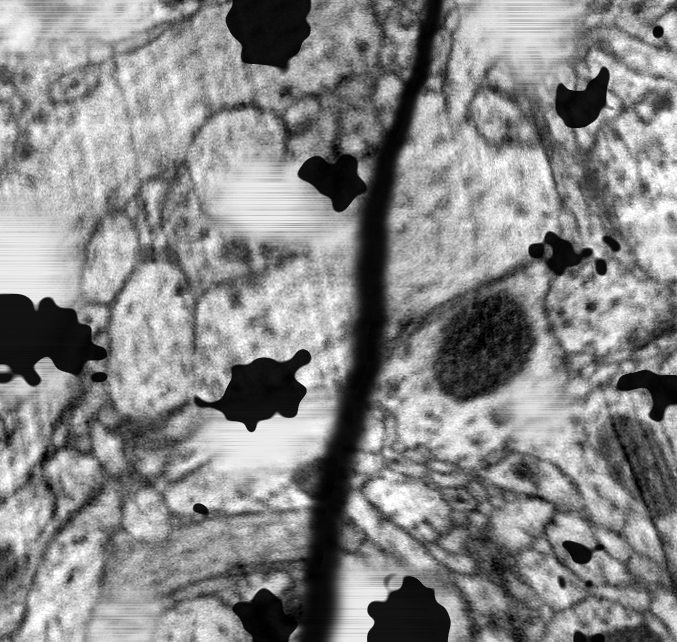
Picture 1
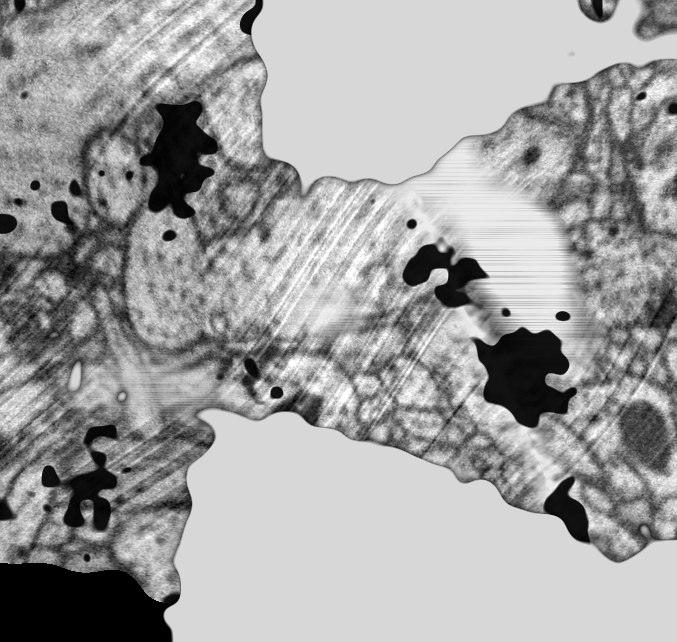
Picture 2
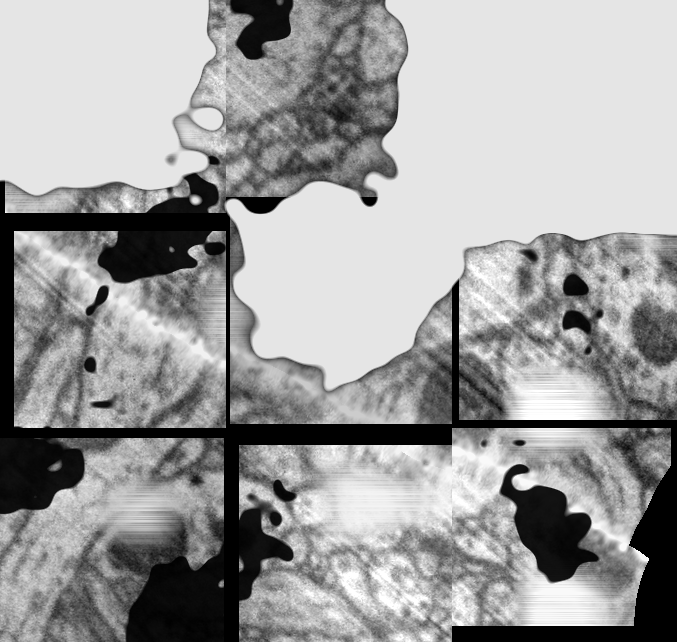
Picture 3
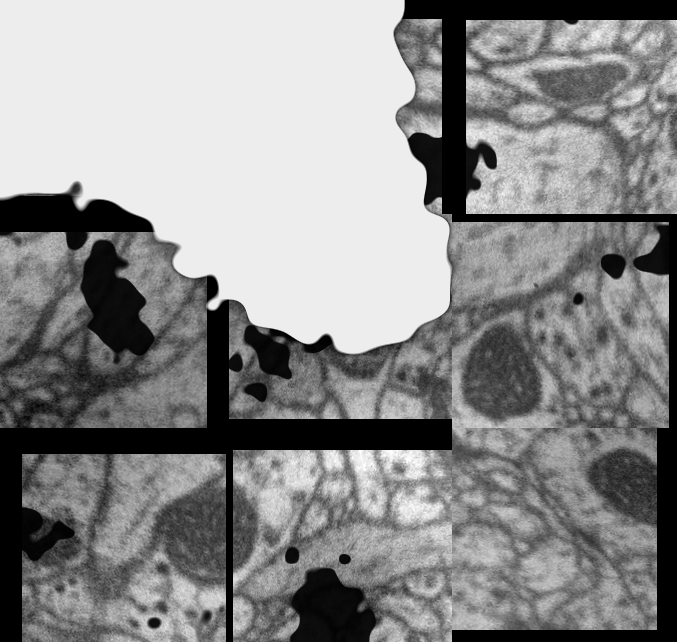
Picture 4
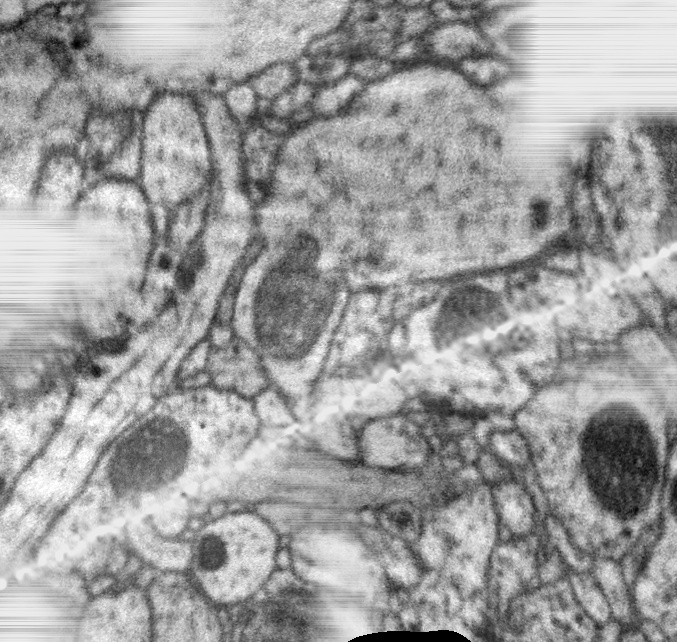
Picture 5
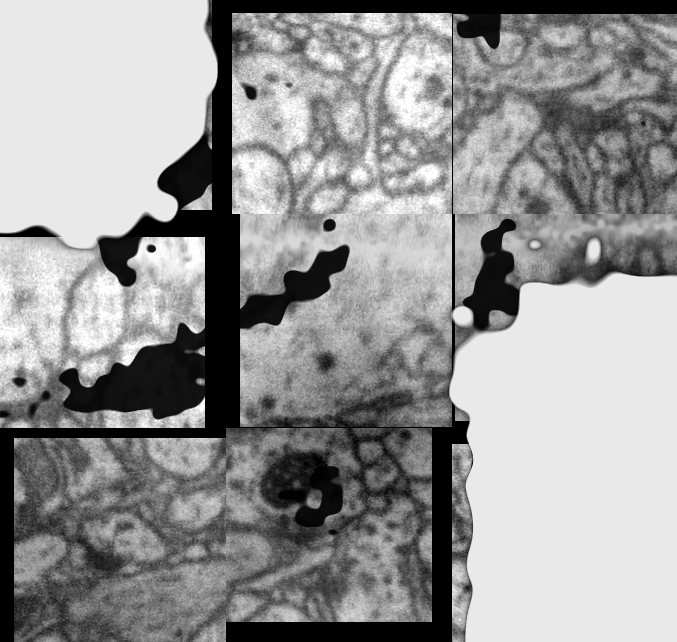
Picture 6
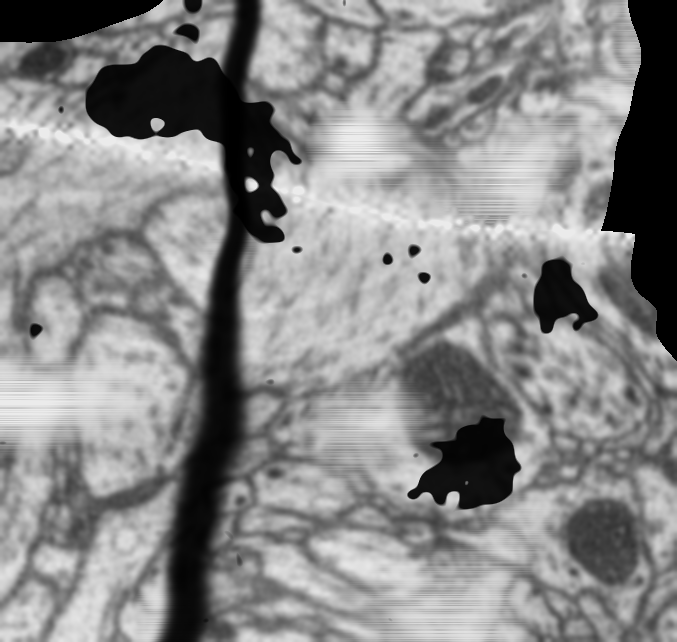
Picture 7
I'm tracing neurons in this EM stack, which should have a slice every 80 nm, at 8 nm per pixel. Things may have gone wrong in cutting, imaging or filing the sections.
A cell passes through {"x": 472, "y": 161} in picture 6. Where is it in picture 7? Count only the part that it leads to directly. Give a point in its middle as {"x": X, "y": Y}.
{"x": 377, "y": 101}

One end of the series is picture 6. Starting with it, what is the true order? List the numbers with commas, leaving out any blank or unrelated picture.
6, 2, 1, 7, 3, 5, 4

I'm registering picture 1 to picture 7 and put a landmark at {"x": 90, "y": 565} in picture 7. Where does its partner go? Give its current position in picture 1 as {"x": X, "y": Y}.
{"x": 105, "y": 461}

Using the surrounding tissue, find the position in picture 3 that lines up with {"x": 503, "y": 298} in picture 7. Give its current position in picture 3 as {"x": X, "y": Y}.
{"x": 539, "y": 328}

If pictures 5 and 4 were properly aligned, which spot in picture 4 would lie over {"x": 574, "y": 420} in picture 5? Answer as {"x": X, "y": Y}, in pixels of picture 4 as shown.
{"x": 585, "y": 468}

